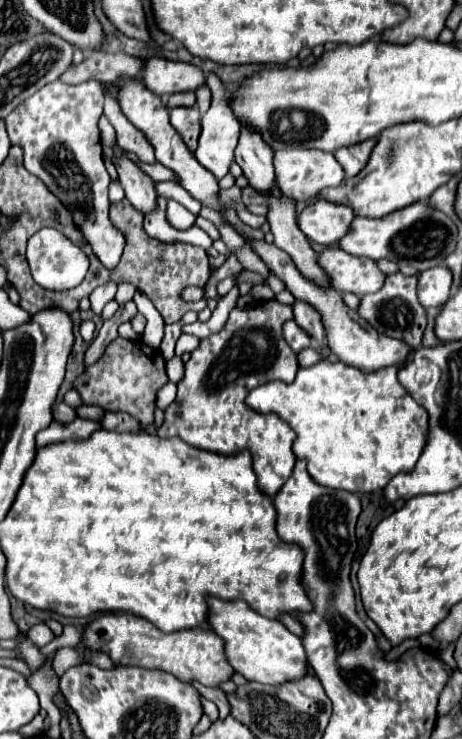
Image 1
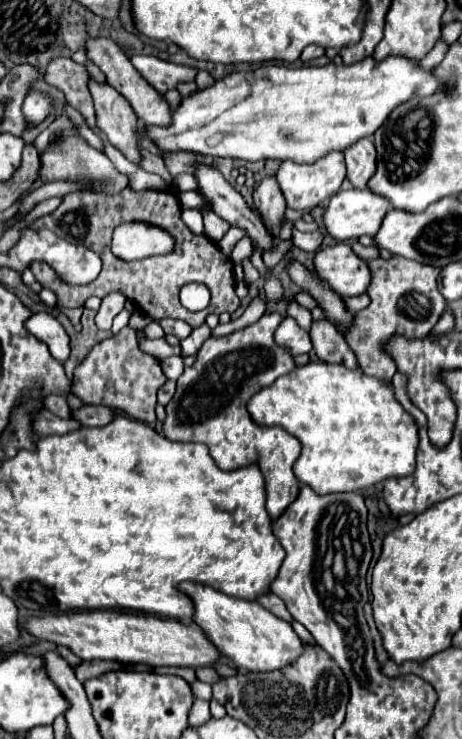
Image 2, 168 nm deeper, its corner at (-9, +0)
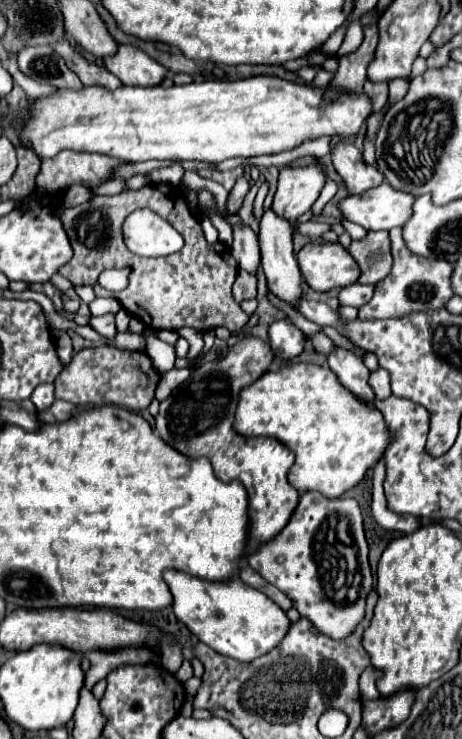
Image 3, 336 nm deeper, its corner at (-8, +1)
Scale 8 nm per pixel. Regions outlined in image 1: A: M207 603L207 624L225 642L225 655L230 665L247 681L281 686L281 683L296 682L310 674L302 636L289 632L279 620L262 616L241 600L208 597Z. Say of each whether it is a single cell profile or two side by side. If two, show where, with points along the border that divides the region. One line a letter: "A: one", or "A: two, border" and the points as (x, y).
A: one

